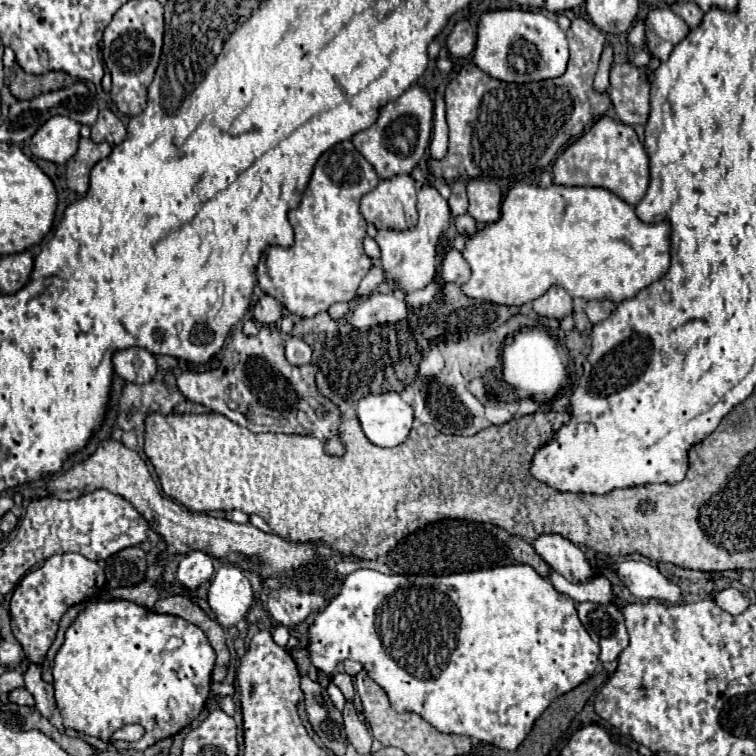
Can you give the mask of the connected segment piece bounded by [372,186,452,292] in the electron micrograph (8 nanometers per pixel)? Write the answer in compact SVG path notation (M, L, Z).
M422 186L418 192L418 222L408 230L378 230L376 242L380 246L380 258L372 258L374 266L384 270L384 282L392 284L392 288L400 288L404 292L422 290L436 274L436 244L444 230L450 224L450 208L448 202L438 194L432 186Z

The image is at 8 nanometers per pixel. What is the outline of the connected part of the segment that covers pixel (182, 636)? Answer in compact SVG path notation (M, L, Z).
M86 600L84 608L68 626L64 644L60 646L52 666L56 704L64 718L64 726L78 734L112 742L112 734L122 726L140 724L146 728L146 734L140 740L112 744L118 750L146 750L158 740L178 734L204 708L212 684L210 672L214 668L214 658L214 650L204 632L178 616L156 614L130 600Z

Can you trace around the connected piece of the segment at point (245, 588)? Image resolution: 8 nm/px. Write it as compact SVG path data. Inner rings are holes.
M222 566L214 574L208 590L208 604L218 622L226 628L244 618L252 604L252 586L240 568Z

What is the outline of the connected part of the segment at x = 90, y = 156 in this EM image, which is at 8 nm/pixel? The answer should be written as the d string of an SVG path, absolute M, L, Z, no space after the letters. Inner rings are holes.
M82 138L78 144L78 152L74 158L66 164L66 182L68 188L80 196L88 192L88 182L90 182L90 170L96 162L104 160L112 152L112 146L102 142L94 144L88 138Z

